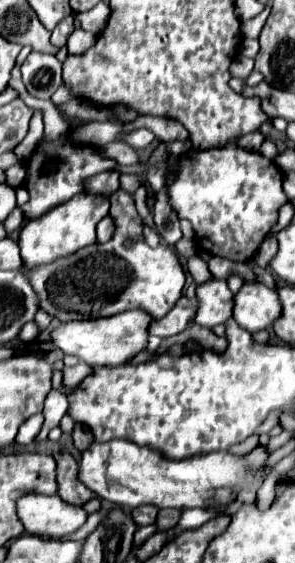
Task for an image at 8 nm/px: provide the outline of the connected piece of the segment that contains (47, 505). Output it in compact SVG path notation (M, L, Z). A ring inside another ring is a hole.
M25 494L19 498L17 516L27 534L37 536L65 536L81 528L87 512L79 506L63 502L59 496Z

